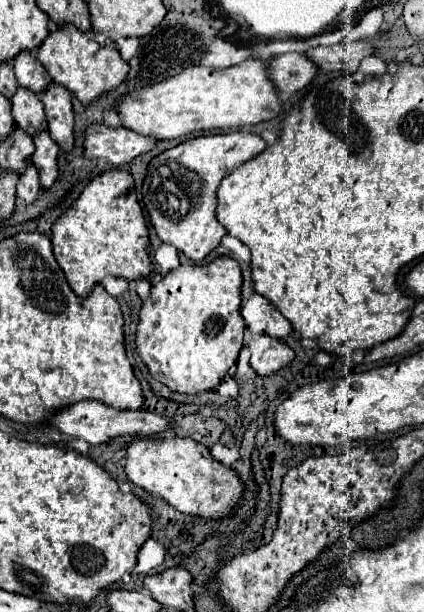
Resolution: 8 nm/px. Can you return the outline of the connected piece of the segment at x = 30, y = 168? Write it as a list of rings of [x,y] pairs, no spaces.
[[[27,160],[25,170],[21,172],[19,182],[17,182],[17,198],[23,200],[25,204],[31,204],[39,196],[39,190],[41,190],[41,182],[39,182],[37,170],[35,170],[33,162]]]

